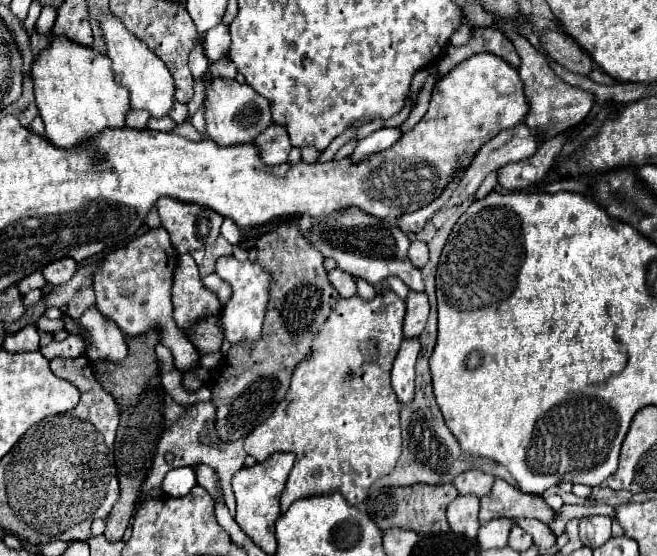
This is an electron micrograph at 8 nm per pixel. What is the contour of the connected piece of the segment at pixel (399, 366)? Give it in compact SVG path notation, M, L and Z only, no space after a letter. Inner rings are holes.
M403 339L401 351L395 357L391 379L397 399L401 403L411 403L415 395L415 361L419 355L419 341L417 339Z

